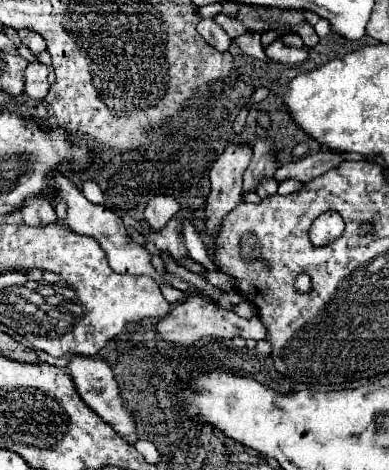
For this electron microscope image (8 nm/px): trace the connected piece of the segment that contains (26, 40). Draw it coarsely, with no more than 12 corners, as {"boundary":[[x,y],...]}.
{"boundary":[[20,29],[22,43],[34,53],[46,51],[46,41],[32,29]]}

